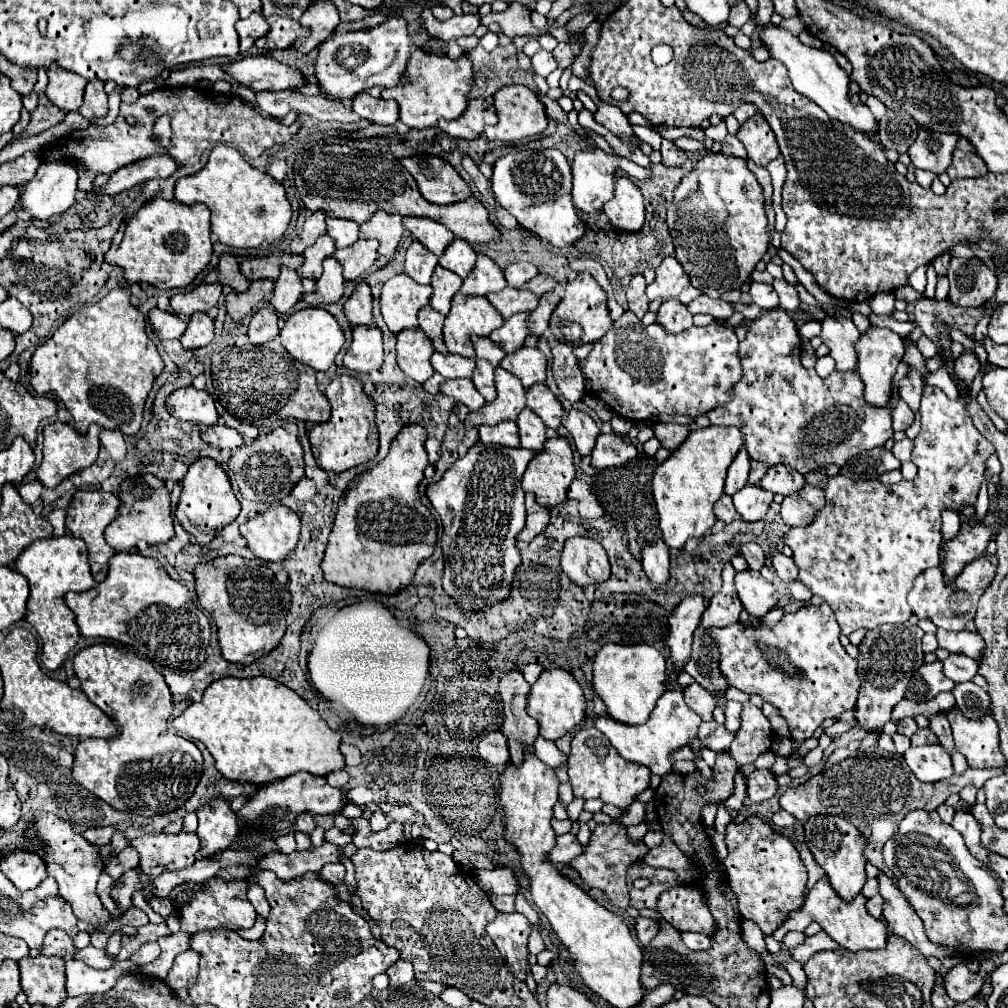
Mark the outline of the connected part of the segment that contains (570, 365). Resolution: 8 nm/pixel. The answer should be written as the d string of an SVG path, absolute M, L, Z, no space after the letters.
M558 341L552 345L552 355L554 355L552 371L560 393L568 401L580 401L584 395L584 379L578 369L578 361L572 355L572 347Z

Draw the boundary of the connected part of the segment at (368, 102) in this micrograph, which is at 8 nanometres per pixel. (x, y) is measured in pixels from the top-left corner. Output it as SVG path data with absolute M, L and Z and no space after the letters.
M360 93L354 97L352 101L352 111L362 117L368 119L370 123L378 123L378 125L394 125L400 119L400 109L396 105L396 101L386 101L382 97L374 99L368 93Z

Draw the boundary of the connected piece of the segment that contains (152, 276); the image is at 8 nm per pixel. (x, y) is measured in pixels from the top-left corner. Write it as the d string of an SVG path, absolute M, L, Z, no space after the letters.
M154 197L130 219L126 219L118 233L120 239L112 239L106 261L122 267L124 279L130 283L146 281L158 289L184 289L210 263L212 257L210 209L204 203L184 205Z

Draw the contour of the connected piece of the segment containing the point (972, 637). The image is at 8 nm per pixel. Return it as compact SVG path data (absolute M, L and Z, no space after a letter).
M938 629L936 631L938 643L942 649L950 651L950 653L964 653L976 661L980 661L980 649L984 649L984 639L974 631L960 631L960 633L952 633L946 629Z

